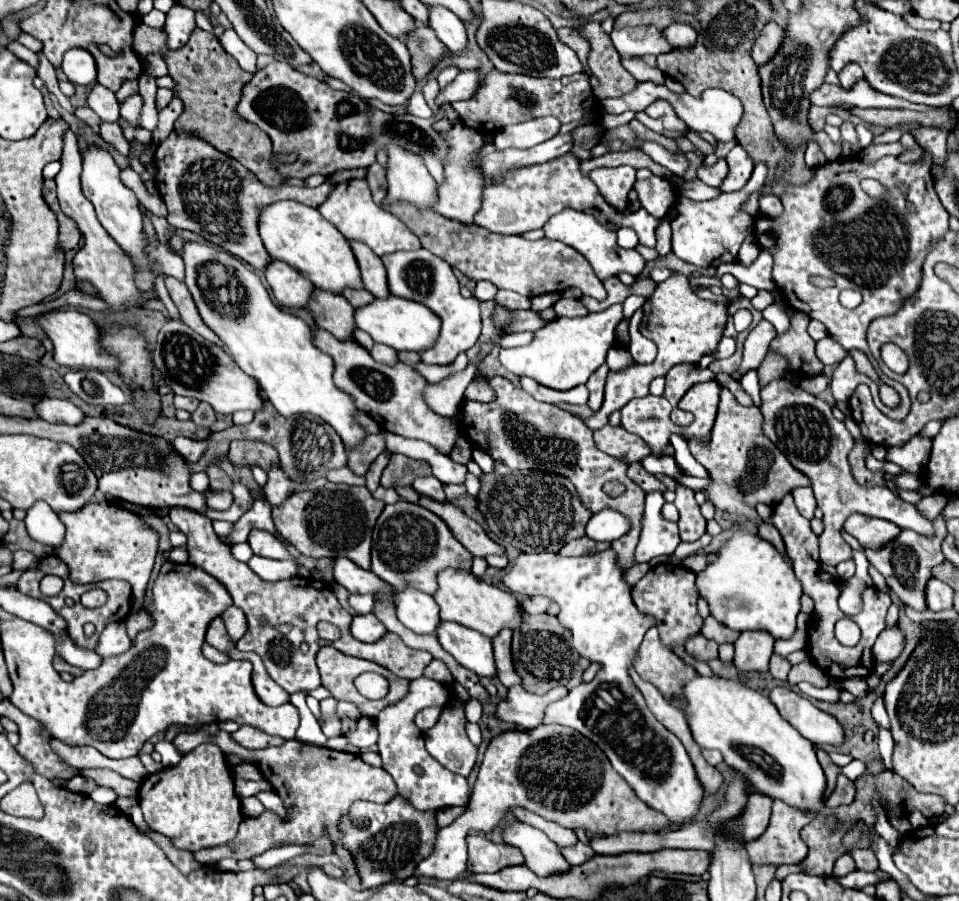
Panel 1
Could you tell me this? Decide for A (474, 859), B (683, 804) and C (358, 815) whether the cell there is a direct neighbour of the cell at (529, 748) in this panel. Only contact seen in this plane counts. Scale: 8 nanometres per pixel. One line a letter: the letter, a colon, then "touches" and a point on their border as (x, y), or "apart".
A: touches (466, 847)
B: touches (613, 768)
C: touches (429, 854)

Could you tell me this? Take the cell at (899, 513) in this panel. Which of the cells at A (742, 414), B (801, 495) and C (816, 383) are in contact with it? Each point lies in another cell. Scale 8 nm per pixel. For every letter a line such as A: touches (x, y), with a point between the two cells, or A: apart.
A: touches (781, 450)
B: touches (814, 495)
C: touches (806, 391)

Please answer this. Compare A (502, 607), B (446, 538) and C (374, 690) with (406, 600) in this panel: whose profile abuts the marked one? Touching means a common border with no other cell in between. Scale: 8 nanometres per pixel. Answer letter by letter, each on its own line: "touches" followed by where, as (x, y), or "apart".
A: touches (438, 607)
B: touches (417, 589)
C: apart

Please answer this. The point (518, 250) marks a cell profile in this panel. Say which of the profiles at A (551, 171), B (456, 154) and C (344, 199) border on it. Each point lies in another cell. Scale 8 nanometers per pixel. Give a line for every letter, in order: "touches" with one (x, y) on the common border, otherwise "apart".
A: touches (494, 231)
B: touches (452, 219)
C: touches (392, 213)

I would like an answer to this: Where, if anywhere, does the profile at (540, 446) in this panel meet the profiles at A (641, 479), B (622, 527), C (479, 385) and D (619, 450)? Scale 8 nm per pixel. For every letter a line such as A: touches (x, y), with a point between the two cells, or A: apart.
A: touches (634, 481)
B: touches (622, 514)
C: touches (489, 387)
D: touches (605, 451)

